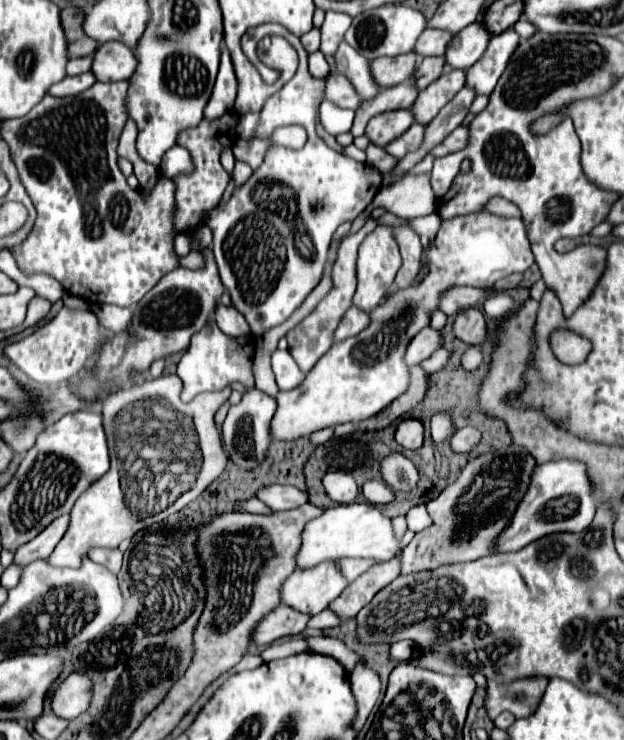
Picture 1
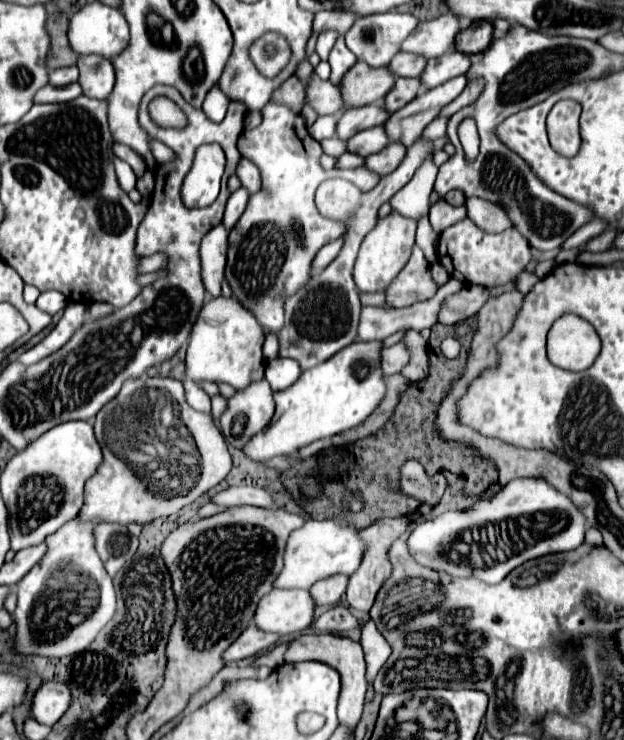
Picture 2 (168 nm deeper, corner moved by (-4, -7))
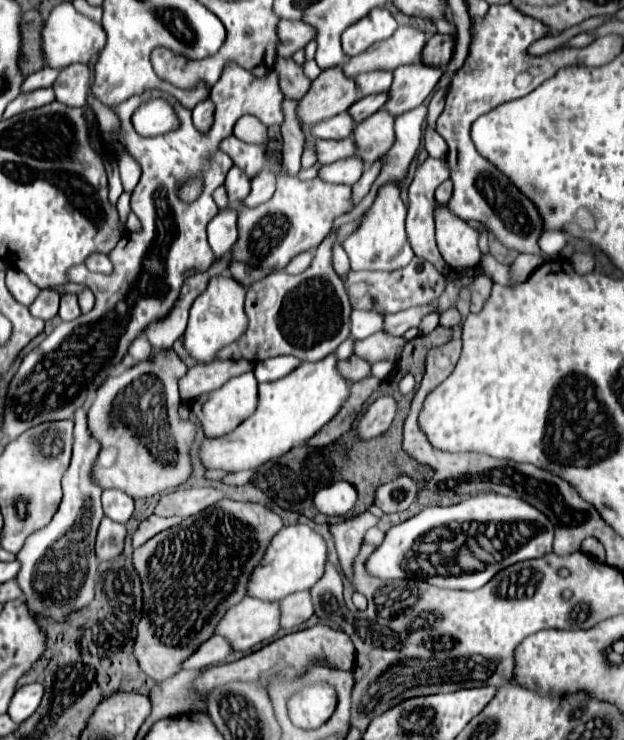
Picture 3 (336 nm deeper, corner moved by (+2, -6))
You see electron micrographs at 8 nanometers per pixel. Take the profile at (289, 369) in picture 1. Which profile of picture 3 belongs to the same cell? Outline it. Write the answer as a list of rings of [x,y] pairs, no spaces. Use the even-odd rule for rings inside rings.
[[[283,355],[283,357],[271,357],[271,359],[255,363],[253,373],[259,383],[267,383],[267,381],[277,381],[277,379],[289,375],[295,367],[299,367],[299,359],[295,359],[291,355],[289,357]]]

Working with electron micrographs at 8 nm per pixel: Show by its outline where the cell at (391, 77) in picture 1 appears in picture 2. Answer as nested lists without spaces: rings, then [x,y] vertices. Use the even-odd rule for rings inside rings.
[[[357,62],[337,86],[345,108],[377,104],[393,88],[395,78],[387,68],[371,68],[365,62]]]

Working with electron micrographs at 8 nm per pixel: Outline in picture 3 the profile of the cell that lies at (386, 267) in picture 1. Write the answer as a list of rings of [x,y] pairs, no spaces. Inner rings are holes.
[[[383,185],[371,205],[371,209],[361,219],[361,227],[343,241],[343,249],[349,255],[353,271],[395,271],[405,267],[414,257],[414,252],[407,241],[405,231],[407,207],[399,197],[397,185]]]

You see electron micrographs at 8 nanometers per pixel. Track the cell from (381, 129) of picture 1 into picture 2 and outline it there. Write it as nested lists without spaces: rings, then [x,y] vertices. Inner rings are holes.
[[[381,126],[377,128],[369,128],[365,132],[359,132],[357,136],[349,138],[349,144],[347,152],[355,152],[359,156],[369,156],[369,154],[375,154],[375,152],[381,152],[387,144],[389,144],[389,138],[385,134],[385,130]]]

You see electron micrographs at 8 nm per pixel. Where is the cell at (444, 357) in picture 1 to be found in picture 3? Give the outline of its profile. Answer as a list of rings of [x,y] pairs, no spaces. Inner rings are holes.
[[[379,331],[363,341],[355,341],[355,355],[363,359],[371,359],[371,363],[391,361],[393,365],[397,365],[405,343],[407,343],[405,337],[395,337],[385,331]]]

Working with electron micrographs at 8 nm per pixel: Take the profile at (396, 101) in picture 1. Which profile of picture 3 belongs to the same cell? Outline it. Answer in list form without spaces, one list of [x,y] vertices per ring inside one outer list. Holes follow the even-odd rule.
[[[345,111],[345,113],[339,113],[331,119],[325,119],[325,121],[319,121],[317,125],[311,127],[311,135],[315,139],[345,139],[347,135],[353,133],[355,129],[355,119]]]

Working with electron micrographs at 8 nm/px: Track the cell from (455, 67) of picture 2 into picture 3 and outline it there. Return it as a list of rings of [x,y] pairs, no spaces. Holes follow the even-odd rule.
[[[419,61],[419,63],[397,67],[393,75],[395,79],[389,89],[391,99],[387,101],[385,109],[389,109],[393,115],[401,115],[403,111],[411,111],[427,99],[435,83],[441,79],[443,69]]]

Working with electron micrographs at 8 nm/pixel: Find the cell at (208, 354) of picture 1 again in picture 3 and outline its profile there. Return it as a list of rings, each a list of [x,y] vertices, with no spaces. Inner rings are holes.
[[[217,275],[209,281],[209,287],[203,291],[203,295],[199,295],[191,307],[189,313],[189,325],[185,329],[183,335],[183,345],[185,351],[203,365],[209,365],[213,361],[219,359],[219,351],[231,343],[235,343],[249,325],[249,319],[245,315],[243,309],[243,301],[245,301],[245,287],[239,287],[239,283],[235,283],[235,279],[231,277],[223,277]]]

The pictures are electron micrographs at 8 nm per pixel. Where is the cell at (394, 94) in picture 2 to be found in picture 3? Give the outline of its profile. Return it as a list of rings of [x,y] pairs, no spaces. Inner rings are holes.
[[[389,93],[367,95],[367,97],[359,99],[359,101],[349,109],[349,113],[351,113],[351,117],[353,117],[357,123],[361,123],[363,119],[367,119],[367,117],[373,115],[375,111],[379,111],[379,109],[387,103],[387,99],[389,99]]]

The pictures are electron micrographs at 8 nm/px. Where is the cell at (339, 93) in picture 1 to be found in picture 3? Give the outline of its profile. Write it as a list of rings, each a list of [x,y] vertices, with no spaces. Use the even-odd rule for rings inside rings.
[[[277,59],[275,71],[279,71],[279,85],[283,87],[283,95],[293,101],[301,101],[307,91],[311,89],[311,79],[303,73],[303,67],[297,65],[293,59]]]

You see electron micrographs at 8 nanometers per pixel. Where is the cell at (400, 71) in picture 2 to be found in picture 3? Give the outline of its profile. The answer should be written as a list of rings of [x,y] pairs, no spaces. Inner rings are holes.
[[[369,71],[369,73],[361,73],[355,77],[361,97],[371,95],[371,93],[383,93],[389,91],[391,83],[393,83],[393,71]]]

